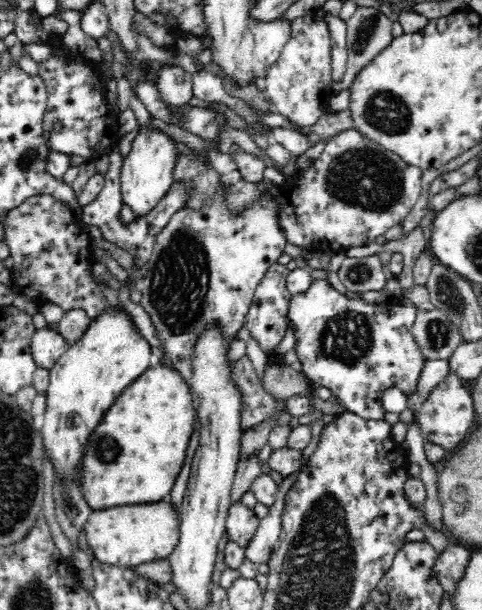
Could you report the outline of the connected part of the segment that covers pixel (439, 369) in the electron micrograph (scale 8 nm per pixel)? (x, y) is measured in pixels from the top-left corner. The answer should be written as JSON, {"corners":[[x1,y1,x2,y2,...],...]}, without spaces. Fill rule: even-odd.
{"corners":[[450,359,426,361,419,383,417,383,417,391,407,397,407,407,416,413,418,405,421,405,432,387,443,381,450,371]]}

